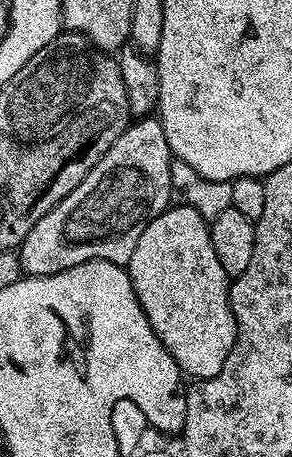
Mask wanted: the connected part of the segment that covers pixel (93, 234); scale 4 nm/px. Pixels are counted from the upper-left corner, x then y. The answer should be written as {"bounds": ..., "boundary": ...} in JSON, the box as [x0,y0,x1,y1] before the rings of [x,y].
{"bounds":[20,116,172,277],"boundary":[[[143,116],[126,126],[126,129],[98,157],[96,167],[92,171],[82,173],[82,182],[71,193],[62,193],[60,203],[52,207],[36,223],[36,227],[25,230],[26,238],[20,241],[20,260],[23,274],[32,277],[47,277],[60,271],[68,271],[68,267],[76,267],[89,261],[115,261],[123,267],[129,266],[132,251],[136,251],[136,243],[140,243],[140,235],[144,235],[144,227],[156,215],[163,213],[171,204],[172,186],[170,184],[170,166],[172,154],[168,147],[168,139],[164,135],[164,127],[157,116]]]}

